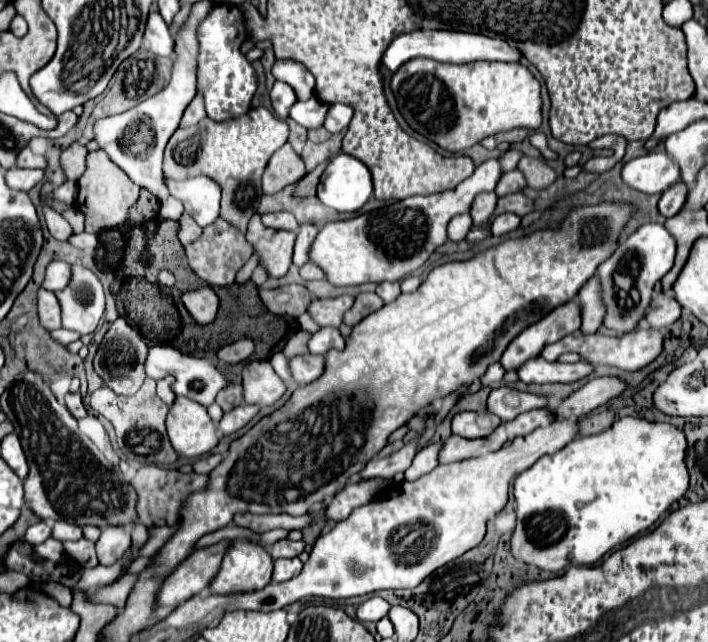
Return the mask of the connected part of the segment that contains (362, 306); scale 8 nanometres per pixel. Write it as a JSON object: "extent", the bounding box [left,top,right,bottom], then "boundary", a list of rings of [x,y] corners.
{"extent":[344,293,384,327],"boundary":[[[360,293],[356,297],[354,305],[344,313],[344,323],[348,327],[354,327],[358,321],[362,321],[366,315],[374,313],[382,305],[384,305],[384,301],[380,301],[380,297],[376,293]]]}

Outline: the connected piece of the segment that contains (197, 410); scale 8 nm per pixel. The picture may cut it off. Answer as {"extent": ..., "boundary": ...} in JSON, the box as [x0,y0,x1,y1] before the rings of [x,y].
{"extent":[166,397,216,457],"boundary":[[[176,397],[166,417],[168,437],[176,453],[184,457],[200,457],[216,447],[216,425],[196,401],[188,397]]]}

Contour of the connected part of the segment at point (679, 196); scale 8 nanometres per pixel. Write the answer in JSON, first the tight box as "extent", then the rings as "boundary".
{"extent":[658,181,688,217],"boundary":[[[678,181],[678,185],[668,187],[668,189],[662,193],[660,203],[658,203],[660,213],[662,213],[664,217],[674,217],[674,215],[682,209],[682,205],[684,205],[684,201],[686,201],[686,195],[688,195],[688,187],[684,185],[684,181]]]}

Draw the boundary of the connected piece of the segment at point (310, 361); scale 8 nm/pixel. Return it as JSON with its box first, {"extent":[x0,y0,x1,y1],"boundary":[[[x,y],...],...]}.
{"extent":[288,353,324,385],"boundary":[[[312,353],[296,355],[296,357],[290,359],[288,367],[290,367],[290,373],[292,373],[292,377],[296,379],[298,385],[308,385],[322,375],[324,357],[322,355],[312,355]]]}

